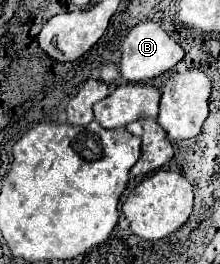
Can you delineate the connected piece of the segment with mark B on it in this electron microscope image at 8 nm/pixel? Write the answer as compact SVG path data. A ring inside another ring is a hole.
M139 23L135 25L129 35L123 41L123 55L121 55L121 63L119 63L119 71L121 77L127 83L141 83L153 77L159 77L161 73L169 71L171 67L175 67L179 61L183 59L183 49L179 43L175 43L163 29L159 23Z

